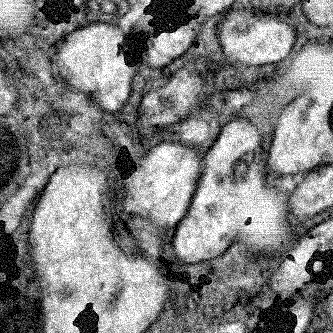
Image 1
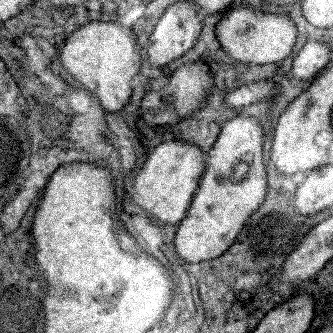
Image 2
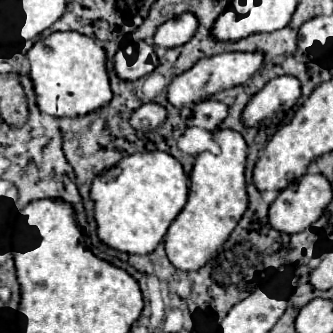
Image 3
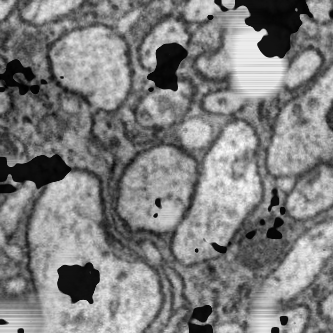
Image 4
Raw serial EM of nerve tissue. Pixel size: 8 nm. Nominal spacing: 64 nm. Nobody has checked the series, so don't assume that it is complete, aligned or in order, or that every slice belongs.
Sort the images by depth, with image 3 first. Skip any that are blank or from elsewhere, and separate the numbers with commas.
3, 4, 1, 2

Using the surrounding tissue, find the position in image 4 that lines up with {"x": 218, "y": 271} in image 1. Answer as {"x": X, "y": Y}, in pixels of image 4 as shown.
{"x": 219, "y": 271}

